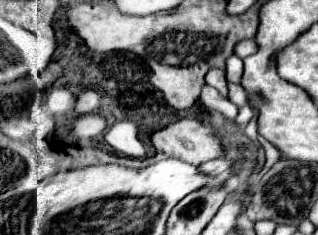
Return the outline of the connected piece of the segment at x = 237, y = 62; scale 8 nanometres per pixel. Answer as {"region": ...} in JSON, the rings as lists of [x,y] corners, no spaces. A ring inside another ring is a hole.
{"region":[[[231,54],[231,58],[227,60],[227,80],[239,84],[241,74],[243,74],[243,60],[237,54]]]}

